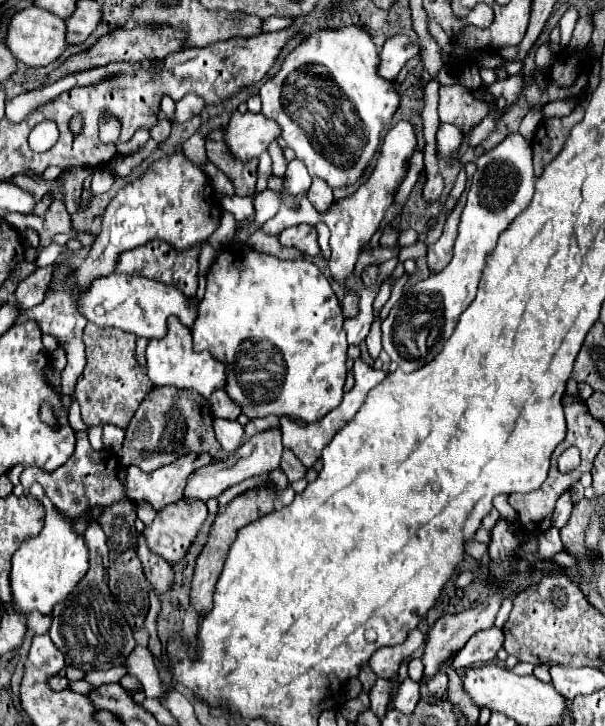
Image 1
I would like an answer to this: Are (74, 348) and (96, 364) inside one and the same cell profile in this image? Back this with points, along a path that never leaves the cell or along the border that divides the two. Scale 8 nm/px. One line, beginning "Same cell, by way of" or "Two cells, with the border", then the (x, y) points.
Two cells, with the border (81, 376), (83, 374), (83, 369), (86, 365), (85, 344), (82, 336), (85, 325), (88, 322)

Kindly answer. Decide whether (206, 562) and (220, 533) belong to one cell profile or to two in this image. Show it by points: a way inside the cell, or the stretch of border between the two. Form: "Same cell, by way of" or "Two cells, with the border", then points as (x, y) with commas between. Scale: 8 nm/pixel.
Same cell, by way of (212, 548)

